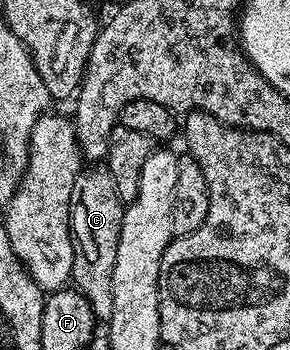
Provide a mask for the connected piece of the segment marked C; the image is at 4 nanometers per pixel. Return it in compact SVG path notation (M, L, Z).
M95 164L92 170L83 168L73 186L71 200L71 238L75 259L70 281L74 289L89 300L96 319L113 316L113 264L117 264L117 240L121 236L125 204L117 196L113 176L106 165Z

